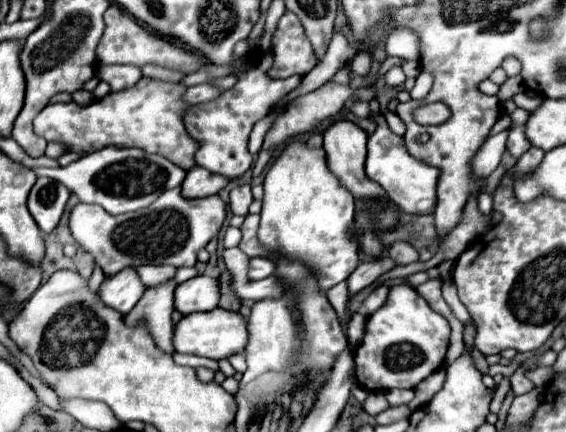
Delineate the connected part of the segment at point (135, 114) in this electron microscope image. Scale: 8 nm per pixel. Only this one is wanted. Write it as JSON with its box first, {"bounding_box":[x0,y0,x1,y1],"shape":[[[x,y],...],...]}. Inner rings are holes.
{"bounding_box":[33,79,199,171],"shape":[[[141,79],[135,87],[109,93],[103,99],[91,105],[77,105],[77,103],[55,103],[47,105],[33,121],[35,133],[45,137],[47,141],[61,141],[69,145],[69,151],[97,151],[99,147],[107,145],[137,145],[143,151],[159,153],[171,159],[175,165],[183,167],[185,171],[195,165],[193,155],[199,145],[195,145],[183,127],[183,111],[187,105],[181,101],[185,87],[179,83],[159,83],[151,79]]]}

